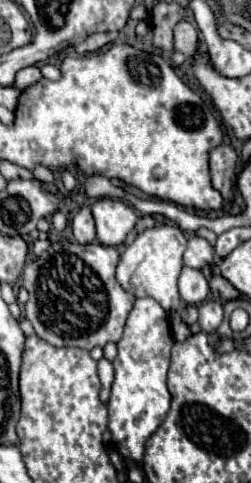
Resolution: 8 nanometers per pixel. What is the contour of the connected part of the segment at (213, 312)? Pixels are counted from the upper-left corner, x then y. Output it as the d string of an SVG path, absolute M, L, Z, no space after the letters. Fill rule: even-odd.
M207 300L199 306L199 324L201 330L207 334L213 334L223 320L223 304L215 300Z

